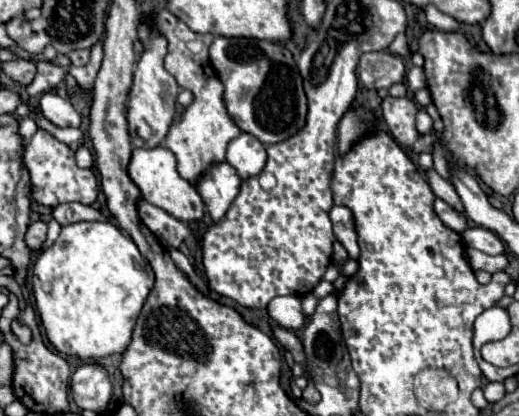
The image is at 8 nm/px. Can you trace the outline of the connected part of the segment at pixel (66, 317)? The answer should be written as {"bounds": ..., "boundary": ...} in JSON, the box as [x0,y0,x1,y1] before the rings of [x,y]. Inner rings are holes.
{"bounds":[32,221,154,361],"boundary":[[[80,221],[62,227],[56,243],[40,251],[32,267],[32,289],[48,341],[56,351],[92,361],[122,353],[154,285],[148,261],[114,223]]]}

